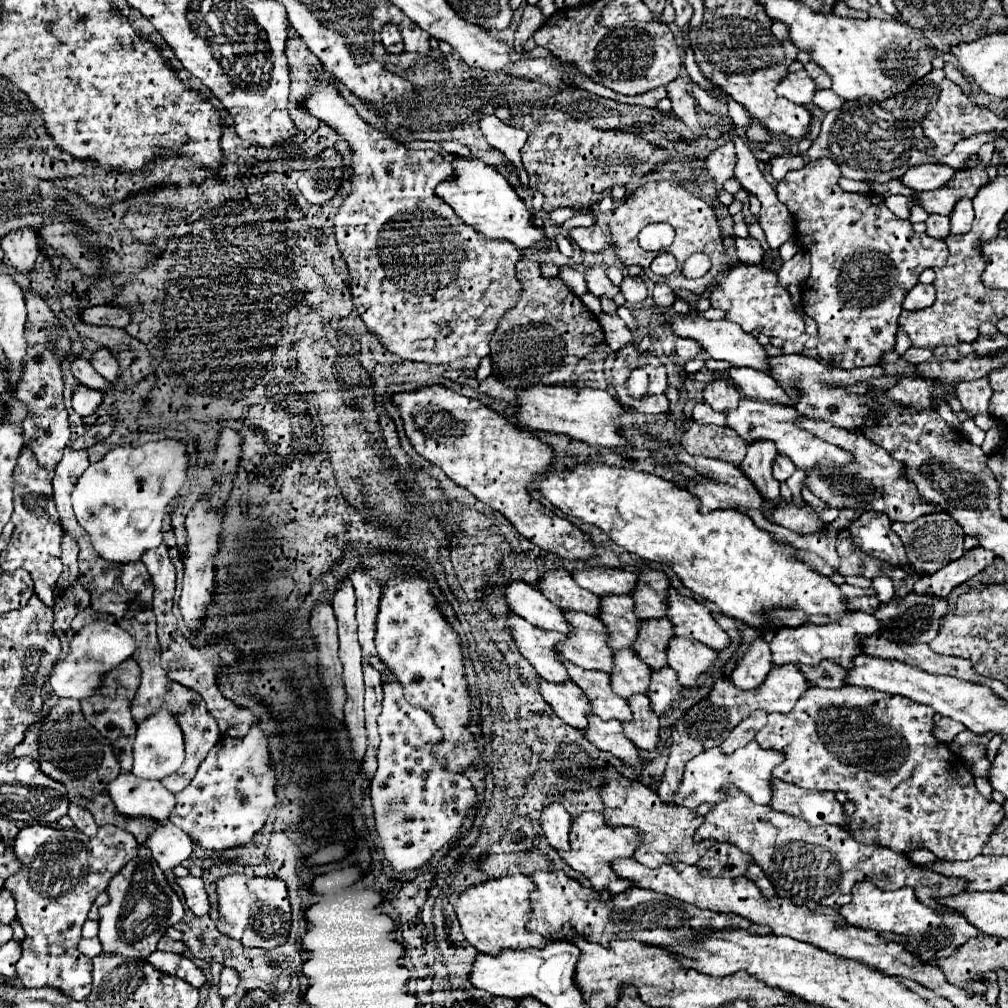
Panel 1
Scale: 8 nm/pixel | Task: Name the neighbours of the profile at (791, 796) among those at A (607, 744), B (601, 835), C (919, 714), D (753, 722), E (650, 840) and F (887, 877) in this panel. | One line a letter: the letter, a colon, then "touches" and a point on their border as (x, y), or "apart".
A: apart
B: apart
C: touches (801, 786)
D: apart
E: apart
F: touches (802, 818)

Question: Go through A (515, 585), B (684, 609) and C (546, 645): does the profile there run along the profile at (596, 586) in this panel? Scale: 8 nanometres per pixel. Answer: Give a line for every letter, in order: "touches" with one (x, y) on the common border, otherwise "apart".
A: apart
B: apart
C: apart

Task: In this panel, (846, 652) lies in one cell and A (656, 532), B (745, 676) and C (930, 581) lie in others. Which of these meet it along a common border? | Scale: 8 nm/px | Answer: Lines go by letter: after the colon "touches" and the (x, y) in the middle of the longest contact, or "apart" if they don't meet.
A: touches (835, 623)
B: touches (770, 652)
C: apart

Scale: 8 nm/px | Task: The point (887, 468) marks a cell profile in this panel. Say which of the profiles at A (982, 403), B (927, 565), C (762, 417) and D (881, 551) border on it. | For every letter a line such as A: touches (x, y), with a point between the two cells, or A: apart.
A: apart
B: touches (915, 518)
C: touches (826, 442)
D: touches (880, 512)

